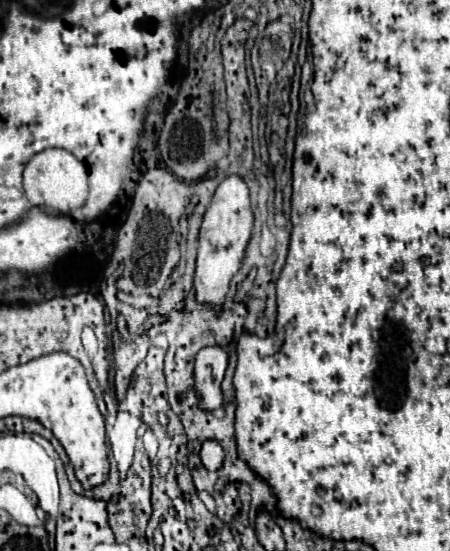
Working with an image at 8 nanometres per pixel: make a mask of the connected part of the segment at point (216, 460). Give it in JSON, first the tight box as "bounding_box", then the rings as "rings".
{"bounding_box":[200,440,224,470],"rings":[[[208,440],[208,442],[202,444],[200,458],[202,458],[202,464],[204,464],[208,470],[216,470],[216,468],[220,468],[220,464],[222,464],[222,460],[224,460],[224,450],[222,450],[220,444],[216,444],[214,440]]]}

